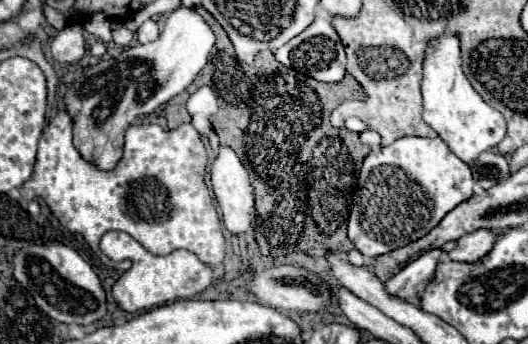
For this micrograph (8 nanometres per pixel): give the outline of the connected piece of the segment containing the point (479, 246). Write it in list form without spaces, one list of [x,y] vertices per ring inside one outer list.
[[[475,230],[457,240],[457,246],[449,252],[449,258],[455,262],[479,262],[487,256],[495,244],[497,236],[491,230]]]

